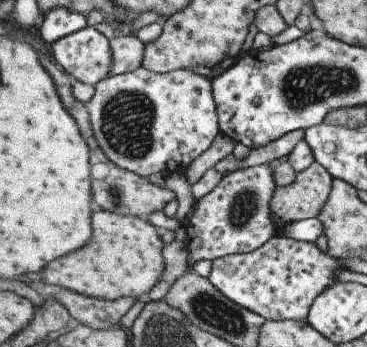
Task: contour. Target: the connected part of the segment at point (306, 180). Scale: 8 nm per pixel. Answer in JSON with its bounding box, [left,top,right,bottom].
[268,161,332,236]

